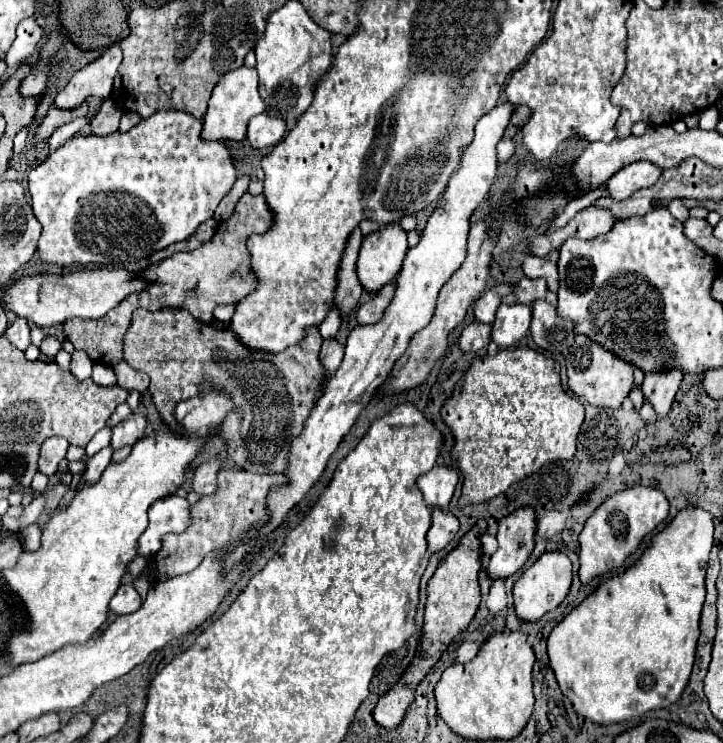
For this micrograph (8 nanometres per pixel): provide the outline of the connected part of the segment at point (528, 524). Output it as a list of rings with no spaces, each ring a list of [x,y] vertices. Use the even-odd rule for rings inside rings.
[[[529,507],[517,509],[499,521],[499,549],[491,555],[491,561],[487,565],[487,575],[491,581],[507,579],[525,565],[533,551],[535,527],[535,511]]]

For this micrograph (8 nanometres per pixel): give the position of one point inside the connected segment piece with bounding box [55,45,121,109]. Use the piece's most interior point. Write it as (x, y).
(96, 79)

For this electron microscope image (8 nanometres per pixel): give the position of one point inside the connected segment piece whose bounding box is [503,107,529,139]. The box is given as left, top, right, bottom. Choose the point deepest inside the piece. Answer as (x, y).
(519, 116)

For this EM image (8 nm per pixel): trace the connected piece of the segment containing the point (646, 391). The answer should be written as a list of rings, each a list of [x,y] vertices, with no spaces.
[[[671,369],[665,373],[649,373],[645,375],[645,381],[641,385],[641,391],[645,395],[645,399],[653,405],[655,413],[659,417],[665,417],[675,401],[675,395],[679,391],[679,383],[681,383],[681,373]]]

